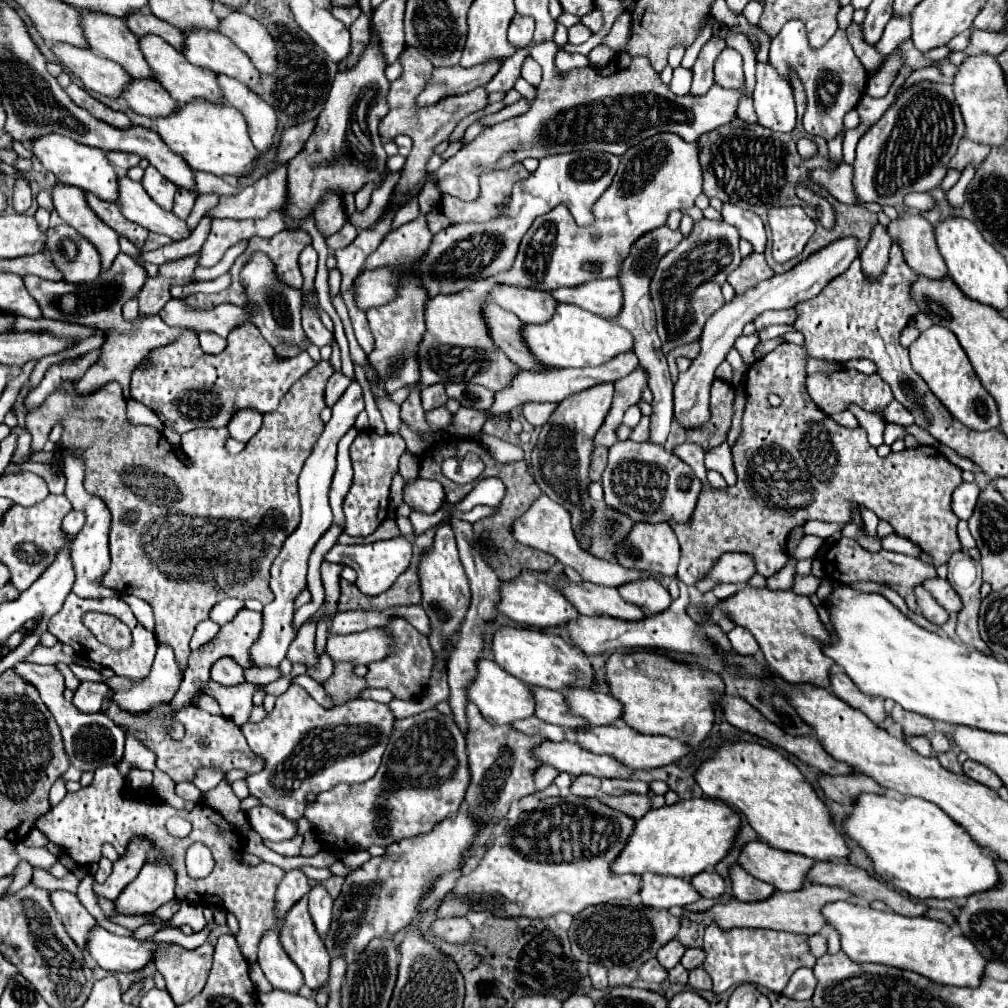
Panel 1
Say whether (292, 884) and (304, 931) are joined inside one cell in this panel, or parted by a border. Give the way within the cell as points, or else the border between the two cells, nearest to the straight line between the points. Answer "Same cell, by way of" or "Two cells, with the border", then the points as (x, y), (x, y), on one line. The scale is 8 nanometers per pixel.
Two cells, with the border (279, 927), (285, 920), (288, 910), (298, 900), (307, 896)

